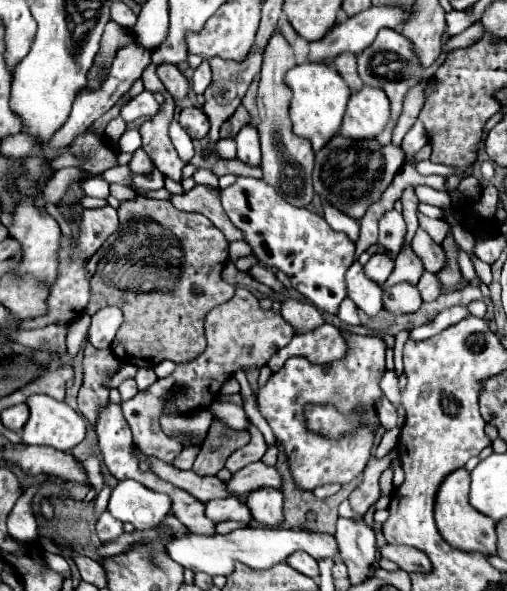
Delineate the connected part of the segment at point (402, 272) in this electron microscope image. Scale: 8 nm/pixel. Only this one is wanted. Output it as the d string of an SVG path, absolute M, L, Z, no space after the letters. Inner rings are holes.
M404 244L402 250L400 250L400 254L395 259L394 272L386 280L384 288L402 282L409 282L416 286L420 276L422 276L422 272L424 272L422 260L414 254L414 250L412 250L410 244Z

